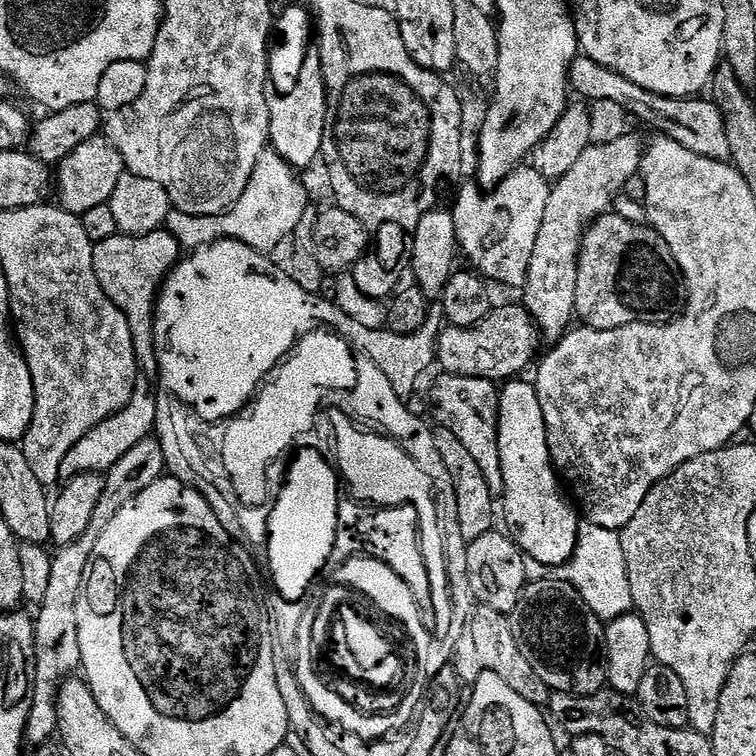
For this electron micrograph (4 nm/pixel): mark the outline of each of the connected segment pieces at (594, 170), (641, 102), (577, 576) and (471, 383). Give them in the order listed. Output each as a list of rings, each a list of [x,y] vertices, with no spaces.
[[[633,134],[626,138],[617,138],[614,142],[592,144],[578,158],[578,163],[560,180],[551,185],[550,202],[546,202],[546,214],[542,217],[542,230],[538,230],[538,239],[534,242],[534,255],[530,258],[530,270],[522,289],[522,303],[539,328],[545,341],[555,342],[564,337],[564,333],[573,327],[576,316],[576,295],[578,294],[578,260],[580,247],[584,241],[584,231],[615,205],[617,196],[621,195],[626,182],[639,173],[644,160],[645,141]]]
[[[583,54],[577,55],[576,59],[572,61],[571,67],[568,68],[568,78],[571,91],[575,95],[577,92],[580,95],[577,97],[583,98],[585,101],[619,102],[630,110],[632,116],[635,116],[641,125],[649,124],[650,127],[657,128],[660,131],[657,133],[686,146],[688,150],[694,150],[696,154],[722,161],[727,161],[731,157],[722,110],[711,99],[654,94],[654,90],[646,90],[642,86],[638,86],[638,82],[630,82],[630,78],[626,78],[606,66],[600,66],[598,62]]]
[[[581,523],[572,559],[559,569],[558,576],[559,579],[576,587],[586,606],[590,606],[592,613],[602,621],[627,616],[633,611],[630,578],[620,532],[606,530],[606,526]]]
[[[440,374],[430,384],[432,408],[436,411],[437,425],[454,430],[462,438],[462,446],[474,457],[474,462],[486,478],[492,495],[500,498],[504,494],[502,478],[502,458],[498,454],[498,410],[500,409],[500,388],[491,380],[470,378],[469,376],[449,376]]]

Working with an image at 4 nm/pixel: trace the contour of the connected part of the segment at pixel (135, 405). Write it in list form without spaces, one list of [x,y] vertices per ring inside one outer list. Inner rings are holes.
[[[144,378],[137,379],[136,389],[130,398],[130,402],[118,414],[106,418],[70,454],[66,454],[66,459],[62,461],[61,477],[71,478],[80,476],[84,472],[98,472],[106,474],[114,466],[114,462],[119,462],[128,451],[130,451],[137,442],[142,442],[147,436],[153,435],[156,426],[156,389],[157,385],[152,384]]]

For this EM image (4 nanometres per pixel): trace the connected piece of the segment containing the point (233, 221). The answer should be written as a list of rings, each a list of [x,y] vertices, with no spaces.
[[[266,150],[258,160],[258,166],[254,166],[254,174],[242,198],[238,198],[233,208],[220,216],[181,219],[180,228],[171,229],[172,236],[184,250],[195,250],[216,240],[237,240],[259,252],[271,253],[283,240],[285,243],[291,237],[304,211],[310,207],[308,192],[296,176],[299,176],[297,169],[290,167],[279,153]]]

